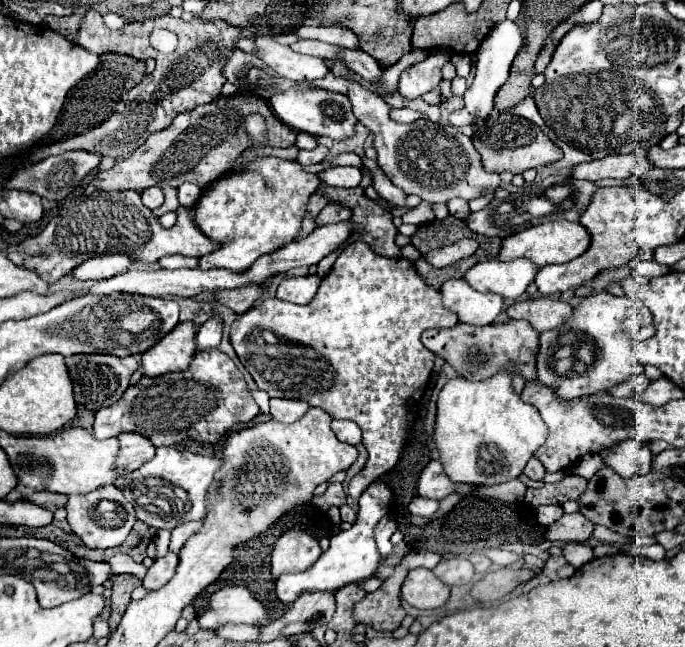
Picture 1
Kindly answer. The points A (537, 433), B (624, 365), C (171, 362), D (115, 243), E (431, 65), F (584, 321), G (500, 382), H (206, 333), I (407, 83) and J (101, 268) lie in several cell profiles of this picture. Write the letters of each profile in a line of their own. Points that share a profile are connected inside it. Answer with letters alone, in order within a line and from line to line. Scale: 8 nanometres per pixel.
A G
B F
C
D
E I
H
J

